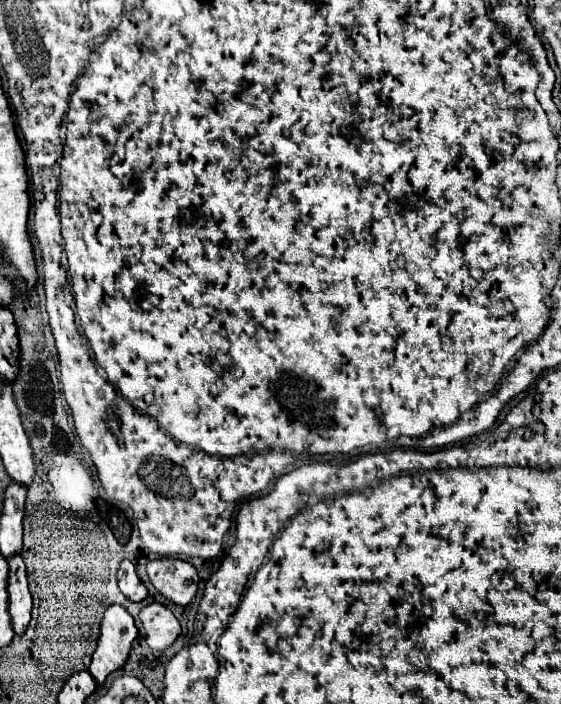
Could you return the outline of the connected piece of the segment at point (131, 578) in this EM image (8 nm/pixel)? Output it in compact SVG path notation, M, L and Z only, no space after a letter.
M122 561L120 571L118 571L118 585L120 591L130 599L130 601L142 601L148 597L148 589L136 575L136 569L130 561Z

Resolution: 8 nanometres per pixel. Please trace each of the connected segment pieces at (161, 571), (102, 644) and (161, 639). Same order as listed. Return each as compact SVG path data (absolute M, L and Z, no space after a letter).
M154 559L146 565L152 585L172 603L188 605L198 589L196 569L182 559Z
M122 605L108 607L102 621L98 647L92 655L92 663L88 669L98 685L104 685L106 677L112 671L124 667L136 637L138 629L134 625L132 615Z
M160 603L146 605L140 611L140 619L146 629L146 643L154 651L168 649L180 635L180 623L166 605Z

